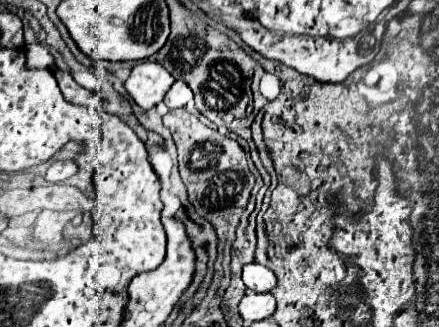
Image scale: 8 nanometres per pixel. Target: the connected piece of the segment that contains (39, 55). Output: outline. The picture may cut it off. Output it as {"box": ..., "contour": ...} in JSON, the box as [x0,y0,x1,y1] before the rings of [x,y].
{"box":[26,43,56,71],"contour":[[[34,43],[34,45],[26,45],[26,67],[54,71],[56,65],[54,65],[54,57],[50,55],[50,51],[44,45]]]}

